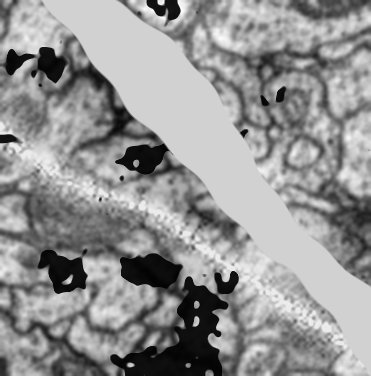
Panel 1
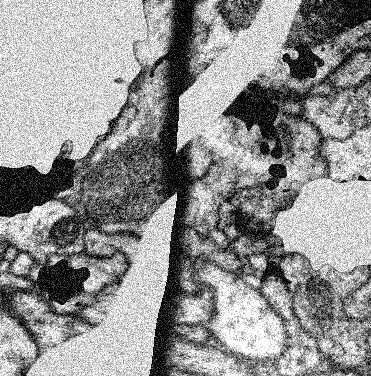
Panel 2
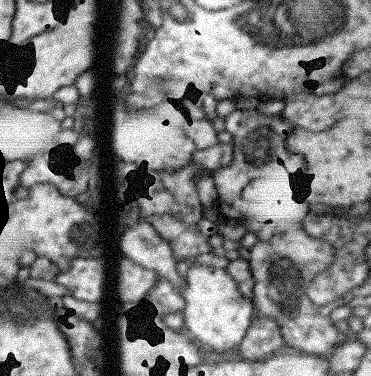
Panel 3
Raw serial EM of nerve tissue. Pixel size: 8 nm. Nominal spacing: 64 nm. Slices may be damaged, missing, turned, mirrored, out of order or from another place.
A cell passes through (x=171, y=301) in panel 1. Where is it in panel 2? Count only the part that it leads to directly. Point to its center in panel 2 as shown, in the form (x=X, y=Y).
(x=185, y=309)

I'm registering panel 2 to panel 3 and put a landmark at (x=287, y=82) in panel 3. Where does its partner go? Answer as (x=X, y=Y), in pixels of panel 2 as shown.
(x=301, y=85)

